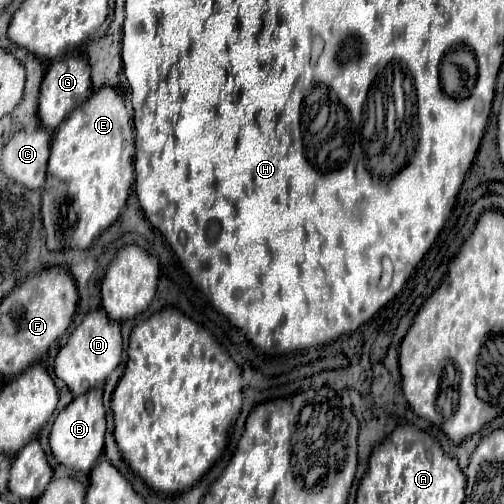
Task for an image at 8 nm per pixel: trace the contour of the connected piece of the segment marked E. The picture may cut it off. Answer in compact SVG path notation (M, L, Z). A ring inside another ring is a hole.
M114 88L92 92L84 108L76 108L52 140L46 186L42 192L42 222L50 250L88 248L126 208L134 180L134 128L124 96Z

